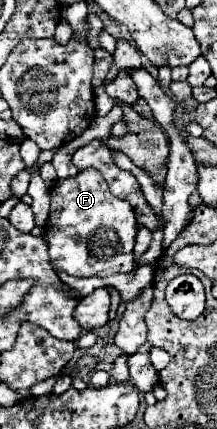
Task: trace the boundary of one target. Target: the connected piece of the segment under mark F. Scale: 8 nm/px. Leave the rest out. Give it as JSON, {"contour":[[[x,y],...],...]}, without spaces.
{"contour":[[[86,168],[68,180],[58,180],[50,196],[52,204],[46,236],[54,270],[64,270],[70,276],[110,276],[134,268],[132,250],[138,232],[134,208],[112,196],[100,172]]]}

